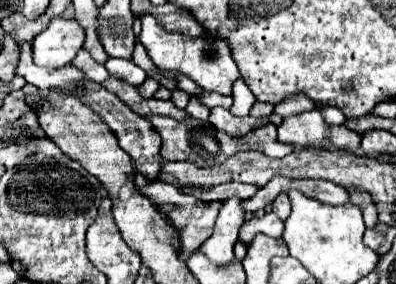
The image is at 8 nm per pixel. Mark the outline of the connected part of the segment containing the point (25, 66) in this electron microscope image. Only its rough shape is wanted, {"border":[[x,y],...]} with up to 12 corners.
{"border":[[30,43],[20,45],[16,75],[26,83],[74,91],[84,77],[74,65],[44,69],[34,65]]}

